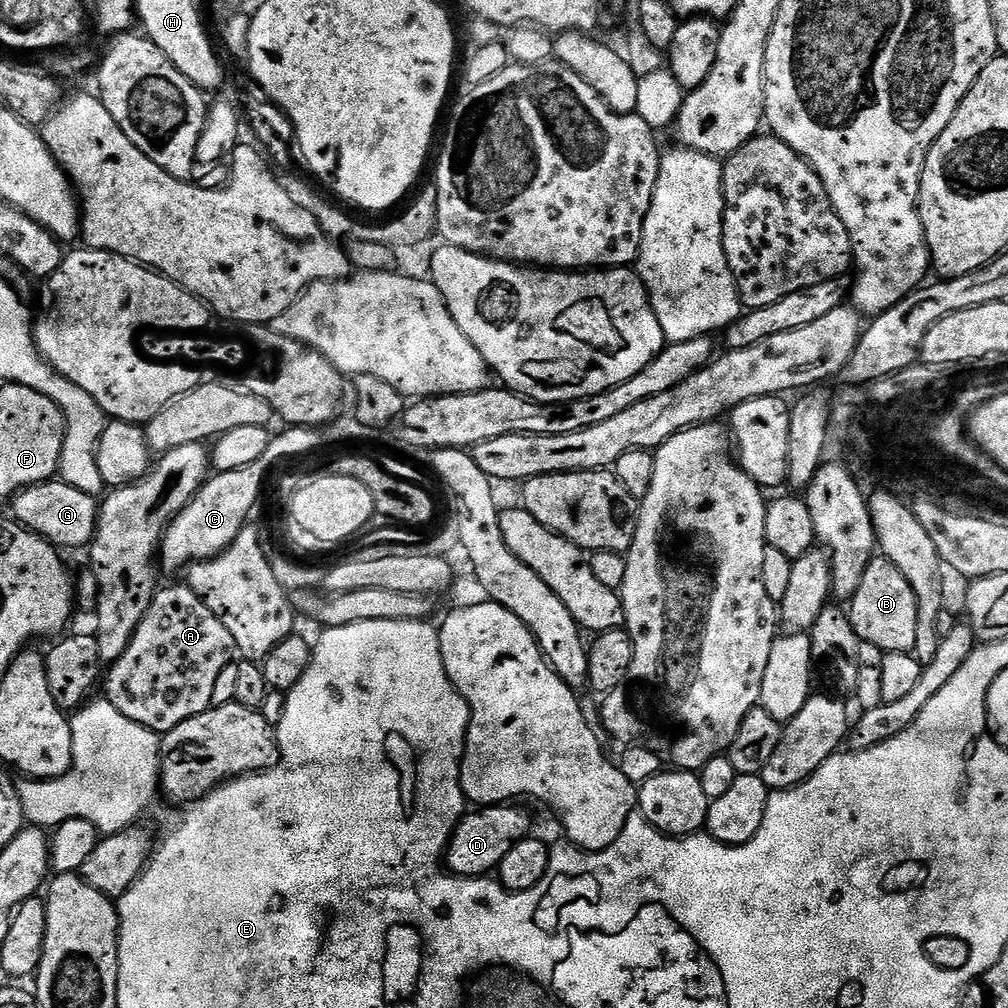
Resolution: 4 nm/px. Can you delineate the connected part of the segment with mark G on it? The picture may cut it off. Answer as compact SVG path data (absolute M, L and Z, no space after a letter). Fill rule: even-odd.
M59 478L42 484L33 484L32 487L17 492L11 501L11 508L11 515L17 524L23 524L28 531L43 536L49 544L60 550L87 549L96 536L97 497L82 494L82 490L74 490L74 486L64 483Z

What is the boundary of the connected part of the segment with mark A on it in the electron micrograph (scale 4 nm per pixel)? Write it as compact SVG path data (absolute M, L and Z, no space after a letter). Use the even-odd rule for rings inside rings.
M161 587L146 610L146 618L138 622L126 654L107 669L102 692L104 688L103 695L118 714L163 734L212 707L218 674L233 663L235 652L230 630L214 618L214 610L192 588Z

